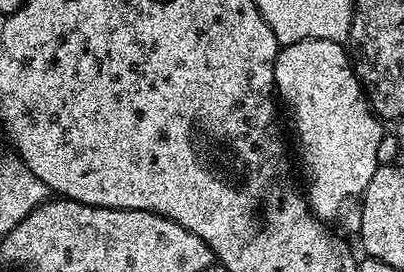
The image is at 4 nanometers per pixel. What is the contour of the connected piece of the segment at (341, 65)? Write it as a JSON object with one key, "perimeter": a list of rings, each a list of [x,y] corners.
{"perimeter":[[[307,39],[297,43],[286,43],[276,54],[272,66],[276,94],[288,106],[292,123],[296,126],[296,143],[300,146],[300,163],[308,170],[306,198],[313,215],[321,221],[329,221],[340,211],[347,199],[363,196],[370,177],[374,177],[378,166],[377,148],[386,133],[385,124],[368,103],[368,96],[360,86],[352,68],[352,60],[344,43]]]}

